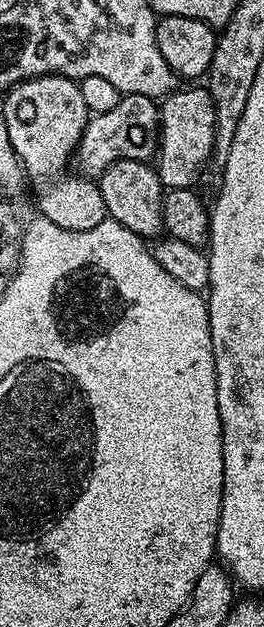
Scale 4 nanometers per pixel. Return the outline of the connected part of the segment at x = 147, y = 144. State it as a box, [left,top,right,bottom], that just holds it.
[74,94,158,178]

